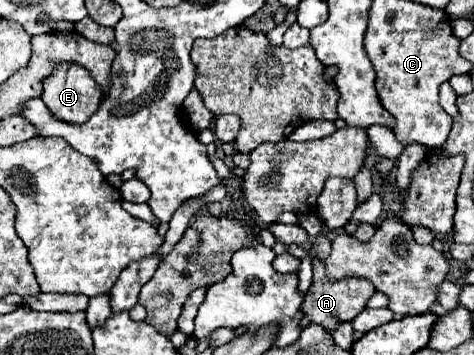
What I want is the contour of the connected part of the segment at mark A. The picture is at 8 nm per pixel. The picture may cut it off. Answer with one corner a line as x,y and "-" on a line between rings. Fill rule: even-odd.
315,257
313,259
313,283
309,291
303,295
301,313
309,323
321,325
323,329
331,333
333,329
337,329
339,323
353,321
353,317
359,315
367,307
367,301
373,293
375,293
375,287
367,279
359,279
359,277
343,277
337,281
329,279
325,273
325,263
319,257

